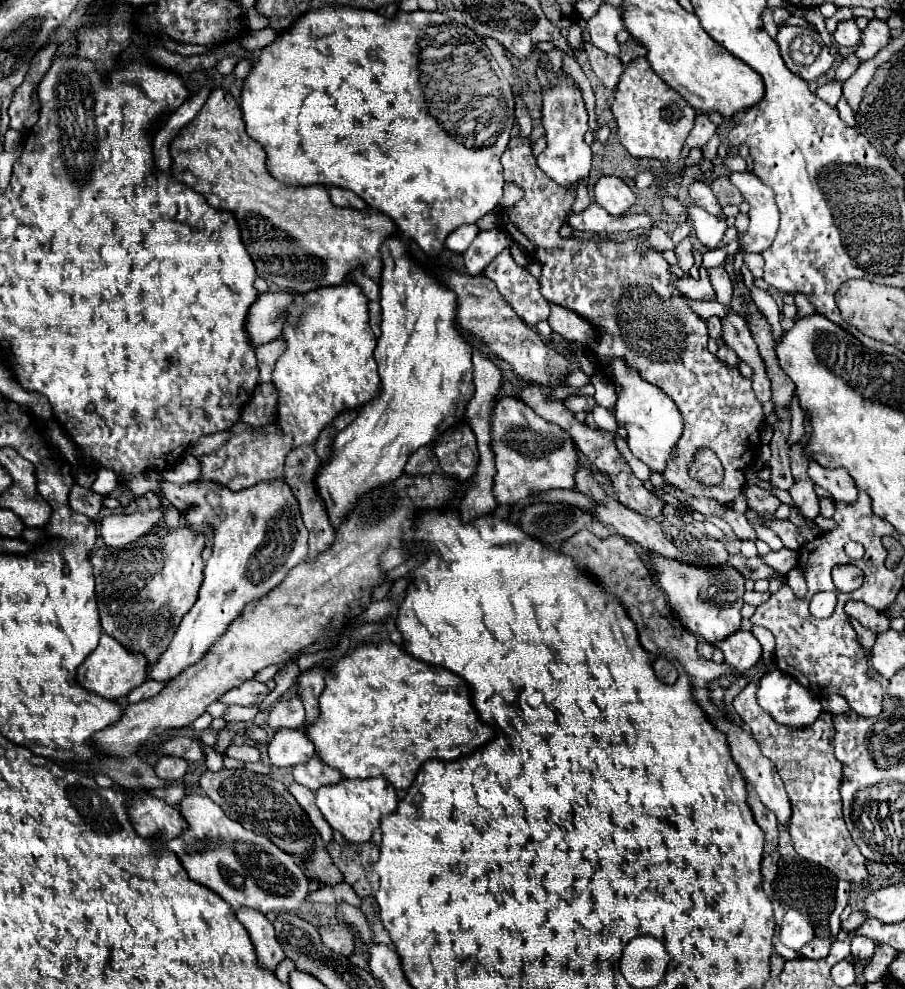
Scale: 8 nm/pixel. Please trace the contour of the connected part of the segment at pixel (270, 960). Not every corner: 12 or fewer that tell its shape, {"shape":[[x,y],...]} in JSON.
{"shape":[[242,908],[260,968],[274,972],[286,958],[262,912]]}

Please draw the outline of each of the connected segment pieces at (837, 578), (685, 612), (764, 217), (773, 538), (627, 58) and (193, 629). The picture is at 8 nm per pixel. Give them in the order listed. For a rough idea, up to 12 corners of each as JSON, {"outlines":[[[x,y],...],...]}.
{"outlines":[[[856,566],[834,568],[838,592],[858,590],[862,572]],[[646,552],[680,622],[708,642],[740,630],[744,576]],[[732,172],[750,204],[746,252],[764,252],[778,234],[774,192],[756,174]],[[752,524],[756,536],[764,540],[772,550],[780,550],[784,544],[772,532]],[[628,40],[620,46],[618,58],[628,66],[634,58],[646,56],[642,46]],[[282,478],[242,492],[162,482],[212,526],[198,600],[150,670],[196,664],[248,602],[308,560]]]}

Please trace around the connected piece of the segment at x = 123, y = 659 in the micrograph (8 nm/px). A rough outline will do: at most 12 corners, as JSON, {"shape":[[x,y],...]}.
{"shape":[[112,636],[78,668],[78,682],[118,700],[148,678],[146,660]]}

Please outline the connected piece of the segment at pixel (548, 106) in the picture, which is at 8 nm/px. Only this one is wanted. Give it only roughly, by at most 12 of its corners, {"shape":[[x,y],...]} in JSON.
{"shape":[[548,78],[538,166],[556,184],[588,180],[588,114],[574,80]]}

